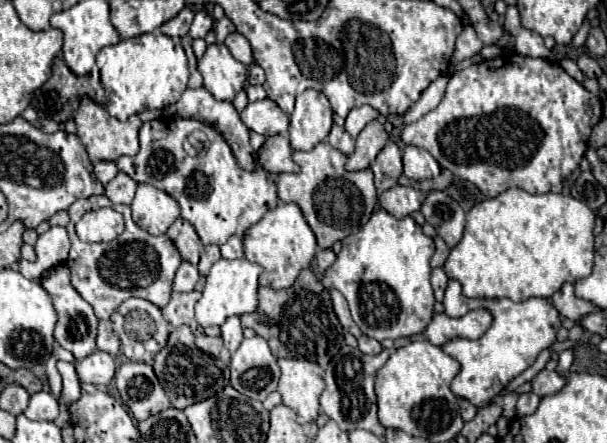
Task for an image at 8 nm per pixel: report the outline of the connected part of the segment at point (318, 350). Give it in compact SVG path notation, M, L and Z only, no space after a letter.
M309 269L301 271L289 289L277 291L271 287L259 287L259 307L249 315L241 315L241 323L267 339L275 357L309 359L321 367L325 367L343 345L343 329L333 313L329 291Z

